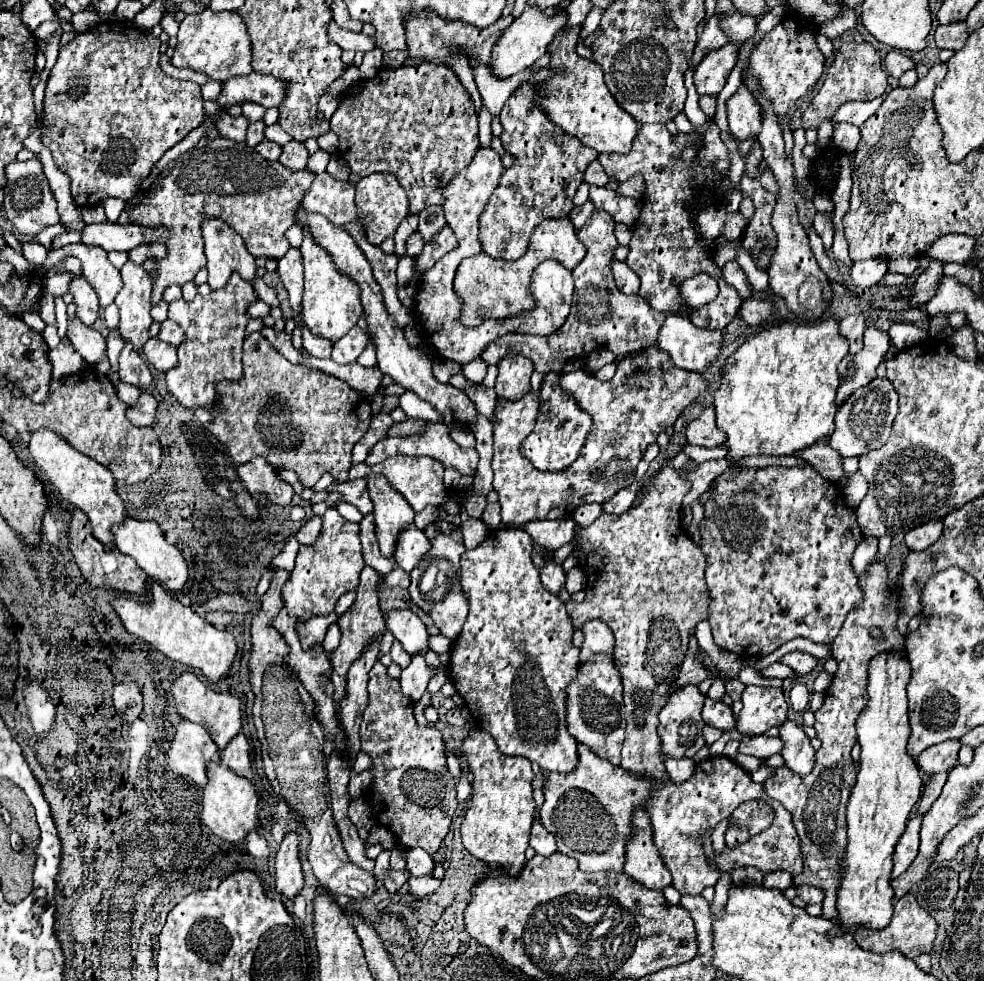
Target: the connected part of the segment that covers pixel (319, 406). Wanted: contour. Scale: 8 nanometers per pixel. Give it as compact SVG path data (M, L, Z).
M260 332L250 334L244 342L242 368L244 376L240 380L216 384L216 402L208 408L196 410L196 424L228 448L236 466L244 464L246 458L264 456L276 470L294 470L304 488L312 488L326 472L330 472L334 480L348 480L348 470L352 468L352 446L366 434L372 422L372 398L356 392L332 374L290 364Z

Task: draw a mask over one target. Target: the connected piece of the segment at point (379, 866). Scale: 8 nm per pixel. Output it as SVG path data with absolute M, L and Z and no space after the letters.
M390 850L382 851L375 859L374 876L375 878L383 883L384 887L388 890L391 895L394 895L398 888L393 881L387 876L387 871L390 869L389 859L391 856Z

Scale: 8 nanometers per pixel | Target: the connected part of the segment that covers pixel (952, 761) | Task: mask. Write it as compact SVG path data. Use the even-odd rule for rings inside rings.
M948 740L948 742L936 744L936 746L928 748L928 750L924 750L920 754L920 758L916 760L916 764L926 774L948 772L958 762L958 750L960 750L960 740Z

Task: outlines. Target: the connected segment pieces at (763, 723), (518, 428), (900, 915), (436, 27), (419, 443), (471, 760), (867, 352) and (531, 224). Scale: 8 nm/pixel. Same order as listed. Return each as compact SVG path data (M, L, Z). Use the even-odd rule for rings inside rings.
M746 686L742 698L742 710L738 714L738 732L744 736L764 734L772 726L780 726L786 720L788 704L784 692L776 688Z
M650 347L635 356L618 362L616 374L608 382L600 382L594 374L574 370L560 376L560 388L580 402L580 408L590 414L592 428L586 436L580 456L560 472L540 472L528 458L520 454L520 444L526 434L534 430L540 392L528 392L524 398L510 402L496 400L494 408L494 492L502 508L502 522L524 526L532 520L556 520L570 516L582 504L604 504L618 490L628 488L636 478L636 466L644 450L656 442L656 436L676 422L680 412L694 404L706 392L702 374L680 370L664 358L656 347Z
M904 894L896 906L894 906L894 916L892 922L888 926L888 930L876 930L876 932L868 932L868 930L856 930L854 940L860 948L864 950L872 950L872 952L892 952L898 950L902 952L906 958L916 958L918 954L930 952L932 950L932 942L936 938L936 920L916 902L916 898L912 894Z
M432 10L412 12L412 14L408 14L408 18L404 18L408 54L412 58L424 58L428 62L450 62L450 54L460 48L462 54L466 54L468 58L480 58L480 62L488 64L488 58L490 58L490 52L492 52L492 46L494 46L496 38L500 38L502 30L506 26L510 26L512 20L514 20L512 16L506 16L506 18L496 20L492 26L480 30L480 28L468 26L464 22L450 22L446 18L440 18Z
M428 424L428 432L422 434L420 438L386 438L380 440L374 450L368 456L368 464L378 464L384 462L386 458L394 456L394 454L406 454L406 456L430 456L434 460L438 460L444 468L454 468L464 476L474 476L476 466L478 466L478 454L476 450L464 450L460 448L452 438L450 438L450 428L445 424Z
M480 728L470 730L470 736L462 744L462 752L474 776L470 806L460 826L462 846L484 864L502 868L510 878L518 878L526 862L524 852L528 848L536 810L530 784L534 776L530 762L516 756L504 756L498 750L494 738L484 734Z
M868 324L868 330L864 334L864 348L858 354L846 356L838 366L840 386L836 390L836 406L842 406L854 390L866 386L876 378L876 368L884 360L888 348L890 348L888 334Z
M522 84L500 112L502 146L514 156L516 164L500 176L498 188L488 198L480 216L480 244L490 258L516 260L524 254L532 230L546 218L566 218L572 210L572 198L582 184L584 170L596 160L598 152L586 148L580 140L564 134L556 124L540 114L540 106L532 106L536 90Z

